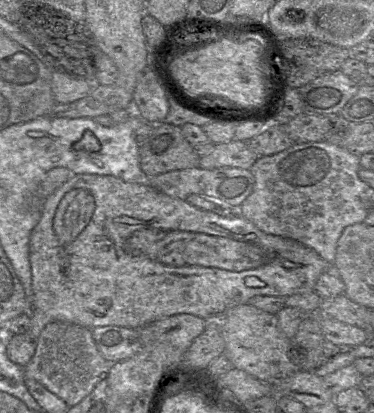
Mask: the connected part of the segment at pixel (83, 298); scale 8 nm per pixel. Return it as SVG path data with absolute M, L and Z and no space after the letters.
M77 174L77 175L71 175L71 177L70 177L70 178L69 178L69 179L68 179L68 180L67 180L67 181L66 181L66 182L65 182L65 183L64 183L64 184L63 184L63 185L61 185L61 186L60 186L60 187L59 187L59 188L58 188L58 189L57 189L57 190L56 190L56 191L54 191L54 192L53 192L53 193L52 193L52 194L51 194L51 195L50 195L50 196L49 196L49 197L48 197L48 198L47 198L47 200L46 200L46 202L45 202L45 204L44 204L44 207L43 207L43 210L42 210L42 215L41 215L41 218L40 218L40 220L39 220L39 221L38 221L38 223L37 223L37 224L36 224L36 226L35 226L35 227L34 227L34 228L33 228L33 230L32 230L32 232L31 232L31 235L30 235L30 241L29 241L29 260L30 260L30 266L31 266L31 276L32 276L32 297L31 297L31 304L30 304L30 305L29 305L29 311L28 311L28 312L29 312L29 314L30 314L30 318L31 318L31 323L30 323L30 331L31 331L31 332L32 332L32 333L33 333L33 334L34 334L34 335L35 335L35 336L39 336L39 335L40 335L40 333L41 333L41 331L42 331L42 329L43 329L43 328L44 328L44 327L45 327L45 326L46 326L46 325L47 325L47 324L48 324L48 323L49 323L49 322L51 322L51 321L60 321L60 322L67 322L67 323L72 323L72 324L75 324L75 325L79 325L79 326L82 326L82 327L85 327L85 328L89 328L89 329L93 329L93 328L96 328L96 327L102 327L102 326L119 326L119 327L125 327L125 328L142 328L142 327L144 327L144 326L145 326L145 325L147 325L147 324L149 324L149 323L151 323L151 322L154 322L154 321L156 321L156 320L159 320L159 319L162 319L162 318L166 318L166 317L169 317L169 316L172 316L172 315L176 315L176 314L181 314L181 313L186 313L186 314L192 314L192 315L195 315L195 316L198 316L198 317L201 317L201 318L203 318L203 319L205 319L205 320L206 320L206 321L212 321L212 320L213 320L213 319L218 319L218 317L221 317L221 316L222 316L222 315L224 315L224 314L225 314L225 313L226 313L226 312L227 312L227 311L228 311L228 310L231 310L231 309L232 309L232 308L234 308L234 307L236 307L236 306L239 306L239 305L242 305L242 304L246 304L246 303L248 303L248 301L249 301L249 300L250 300L250 299L251 299L251 298L252 298L252 297L254 297L254 296L257 296L257 295L266 295L266 296L277 296L277 297L283 297L283 298L286 298L286 297L289 297L289 296L292 296L292 295L295 295L295 294L301 294L301 293L306 293L306 292L311 292L311 291L314 291L314 286L315 286L315 283L316 283L316 281L317 281L317 279L318 279L318 277L319 277L319 276L320 276L320 275L321 275L321 274L322 274L322 273L323 273L323 272L325 272L325 271L327 271L327 270L329 270L329 268L330 268L330 265L329 265L329 264L328 264L328 263L327 263L327 262L326 262L326 261L325 261L325 260L324 260L324 259L323 259L323 258L322 258L322 257L321 257L321 256L320 256L320 255L319 255L319 254L318 254L318 253L317 253L317 252L316 252L316 251L314 251L314 250L313 250L313 249L312 249L312 248L310 248L310 247L307 247L307 246L305 246L305 245L304 245L304 244L302 244L302 243L300 243L300 242L298 242L298 241L296 241L296 240L294 240L294 239L291 239L291 238L284 238L284 237L281 237L281 236L276 236L276 235L272 235L272 234L267 234L267 233L265 233L265 232L263 232L263 231L261 231L261 230L260 230L260 229L258 229L258 228L257 228L257 227L256 227L256 226L255 226L255 225L254 225L254 224L253 224L253 223L252 223L252 222L250 222L250 221L249 221L249 220L247 220L247 219L246 219L246 218L244 218L244 217L243 217L243 216L242 216L242 215L241 215L241 214L239 214L239 209L238 209L238 214L237 214L237 215L230 215L230 216L221 216L221 215L218 215L218 214L216 214L216 213L214 213L214 212L212 212L212 211L206 211L206 210L202 210L202 209L200 209L200 208L198 208L198 207L196 207L196 206L193 206L193 205L191 205L191 204L190 204L190 203L188 203L188 202L187 202L187 201L186 201L186 200L183 200L183 199L179 199L179 198L174 198L174 197L171 197L171 196L168 196L168 195L167 195L167 194L165 194L165 193L163 193L163 192L161 192L161 191L159 191L159 190L158 190L158 189L156 189L156 188L154 188L154 187L152 187L152 186L151 186L151 185L150 185L150 184L149 184L149 182L148 182L148 183L129 183L129 182L125 182L125 181L123 181L123 180L121 180L121 179L119 179L119 178L117 178L117 177L114 177L114 176L106 176L106 175L98 175L98 174Z

